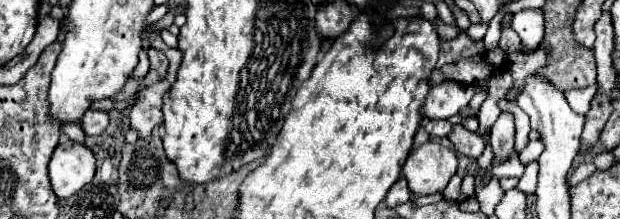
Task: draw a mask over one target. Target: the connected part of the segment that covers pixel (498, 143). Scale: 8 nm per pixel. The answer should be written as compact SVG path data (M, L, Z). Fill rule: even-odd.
M502 113L490 131L490 145L494 151L494 163L502 163L514 151L514 117Z

